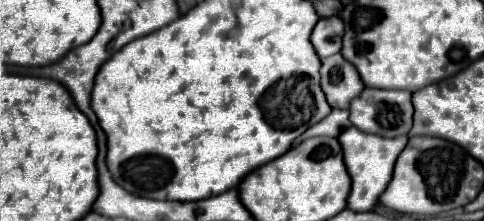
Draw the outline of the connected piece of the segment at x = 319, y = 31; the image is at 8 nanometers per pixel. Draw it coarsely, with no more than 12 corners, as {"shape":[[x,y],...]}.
{"shape":[[321,18],[311,34],[319,58],[341,52],[345,24]]}

